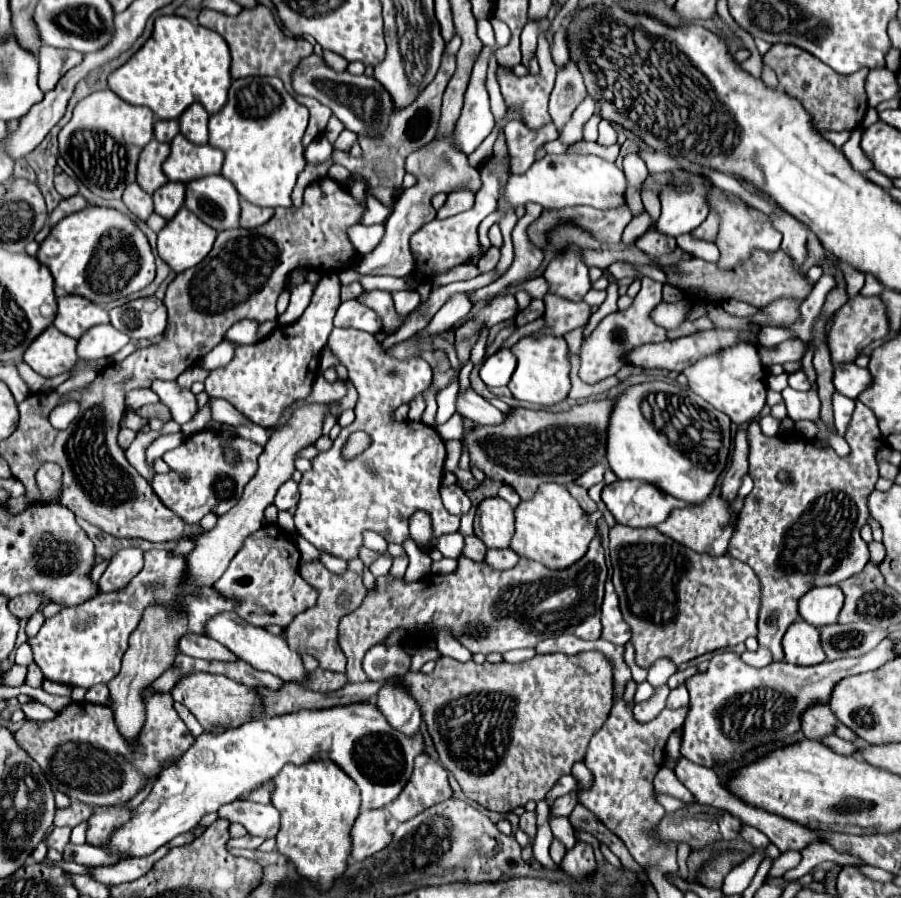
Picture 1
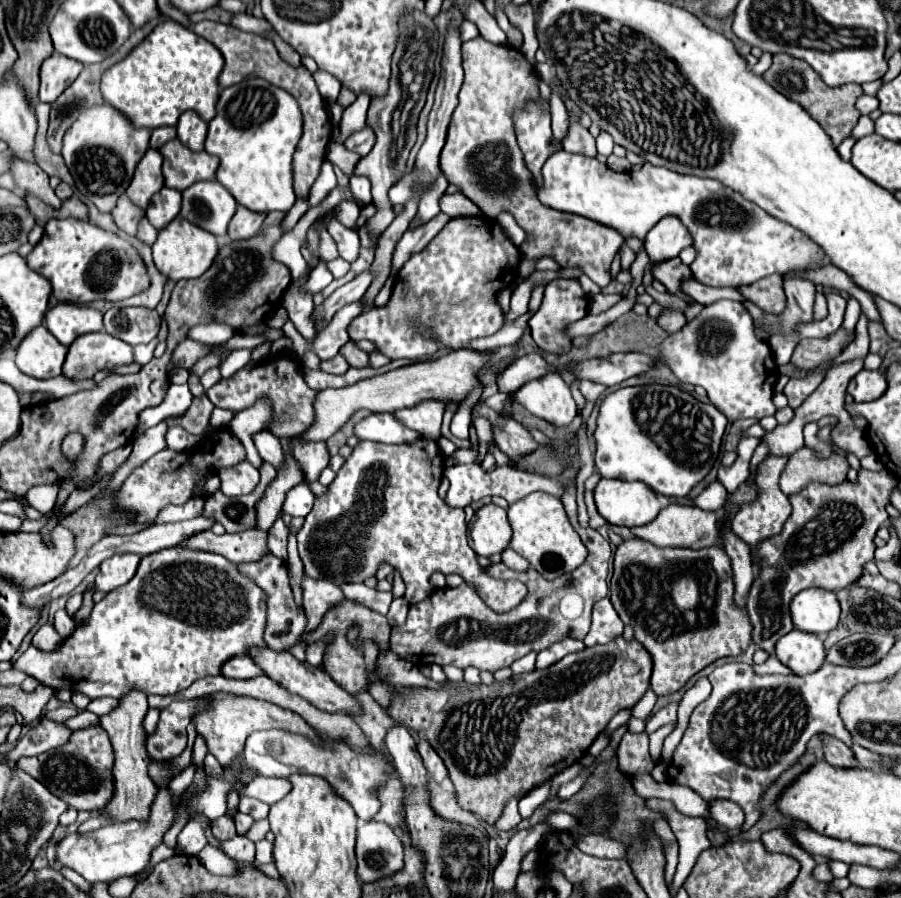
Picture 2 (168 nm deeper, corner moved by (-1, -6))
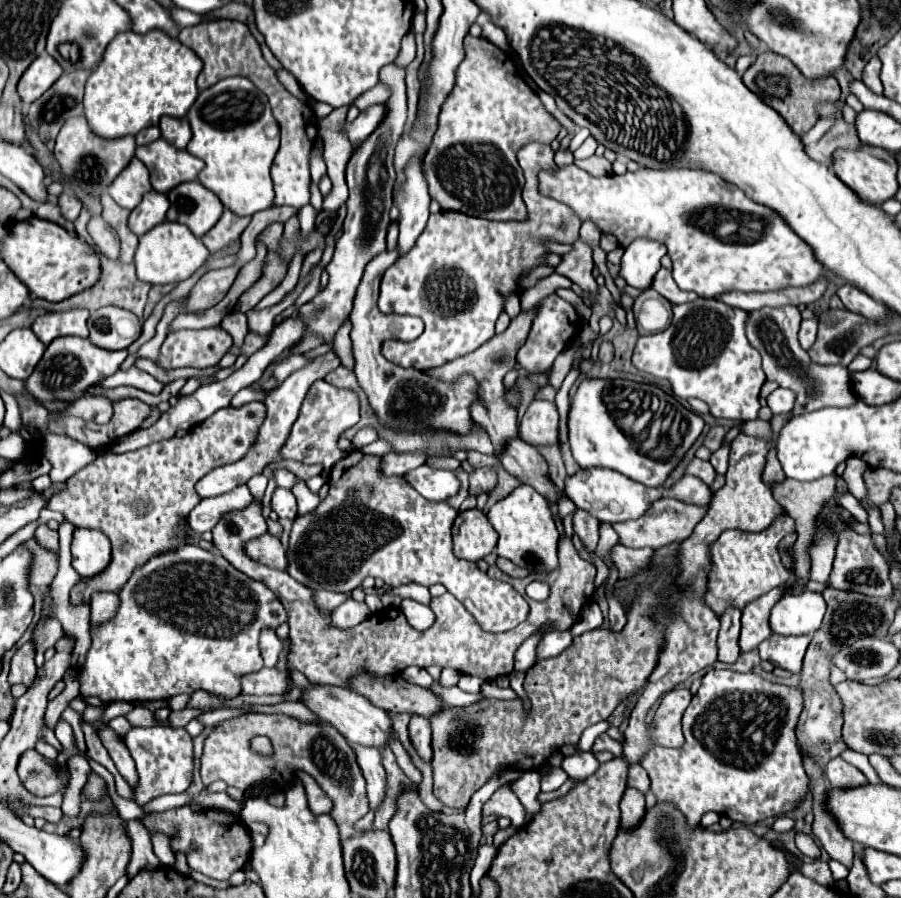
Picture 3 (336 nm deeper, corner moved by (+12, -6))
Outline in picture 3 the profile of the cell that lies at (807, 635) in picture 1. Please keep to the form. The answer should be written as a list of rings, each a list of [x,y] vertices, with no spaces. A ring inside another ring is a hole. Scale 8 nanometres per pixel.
[[[772,634],[760,644],[760,658],[784,668],[792,674],[802,670],[802,658],[810,644],[810,636],[780,636]]]

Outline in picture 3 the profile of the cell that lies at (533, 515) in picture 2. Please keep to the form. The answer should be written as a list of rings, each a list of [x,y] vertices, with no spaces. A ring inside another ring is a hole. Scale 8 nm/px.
[[[520,484],[506,498],[496,502],[488,510],[488,520],[498,532],[496,552],[500,558],[508,558],[510,562],[528,568],[530,572],[546,572],[558,566],[558,530],[550,512],[548,502],[530,486]]]

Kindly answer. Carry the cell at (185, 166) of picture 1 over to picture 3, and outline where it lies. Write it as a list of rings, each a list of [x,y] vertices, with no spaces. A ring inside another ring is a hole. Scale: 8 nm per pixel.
[[[158,138],[154,144],[138,146],[136,158],[150,170],[152,188],[162,194],[182,182],[196,180],[204,168],[204,162],[200,158],[188,154],[186,150],[174,148],[162,138]]]

